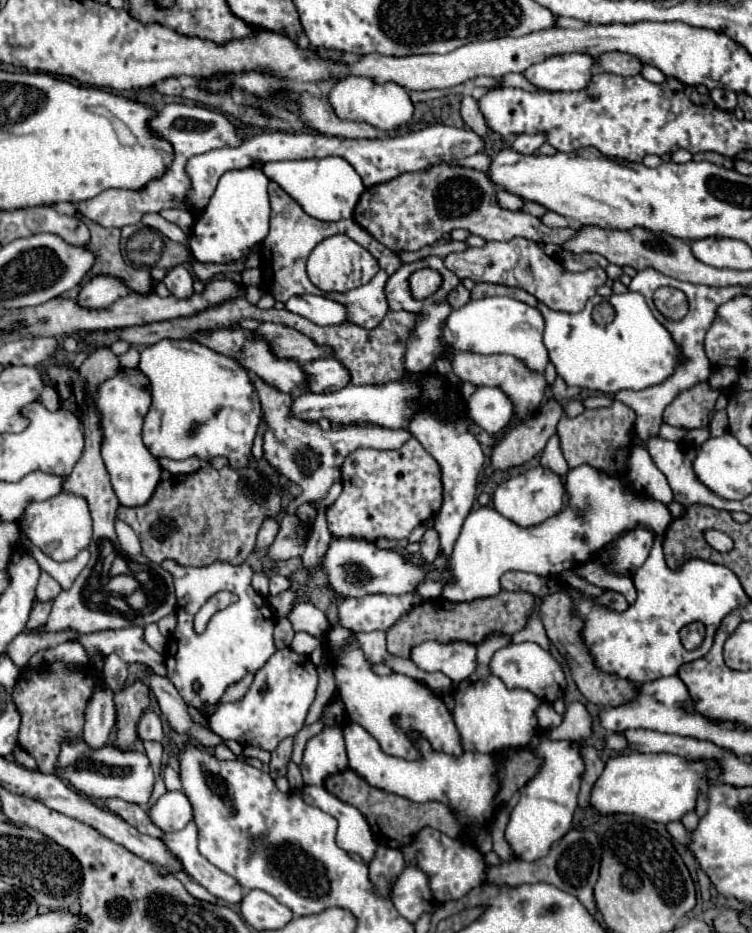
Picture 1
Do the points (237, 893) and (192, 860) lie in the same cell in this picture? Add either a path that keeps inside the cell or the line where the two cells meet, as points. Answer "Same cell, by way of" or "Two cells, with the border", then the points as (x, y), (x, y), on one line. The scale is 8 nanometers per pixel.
Same cell, by way of (229, 893), (218, 878), (201, 861)

